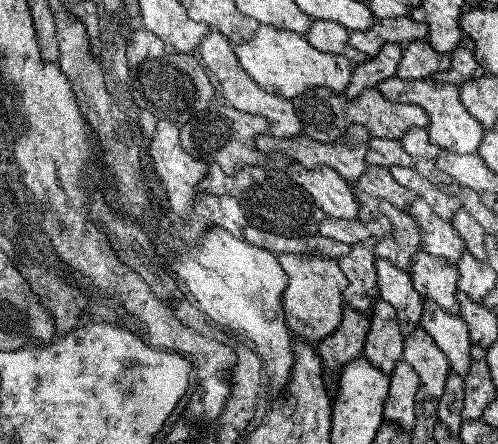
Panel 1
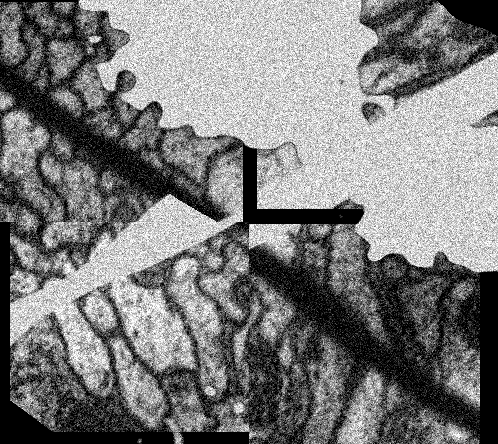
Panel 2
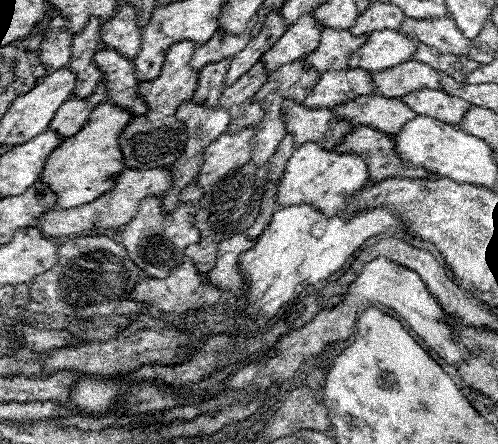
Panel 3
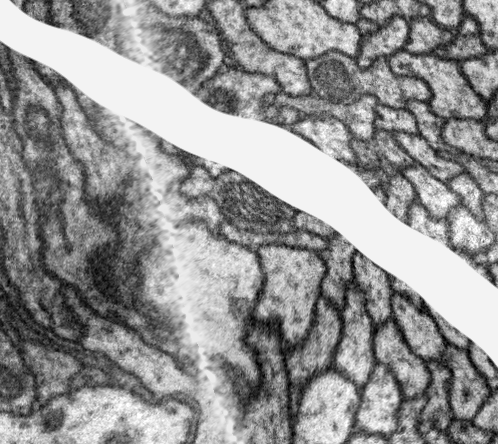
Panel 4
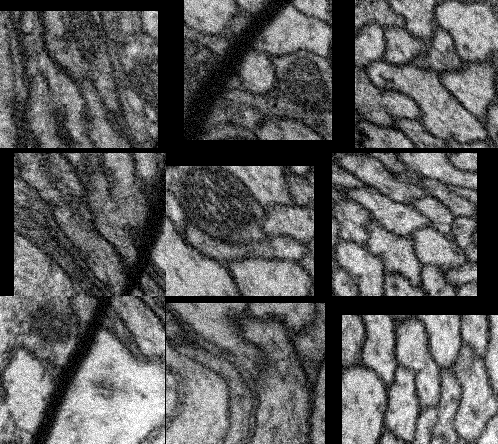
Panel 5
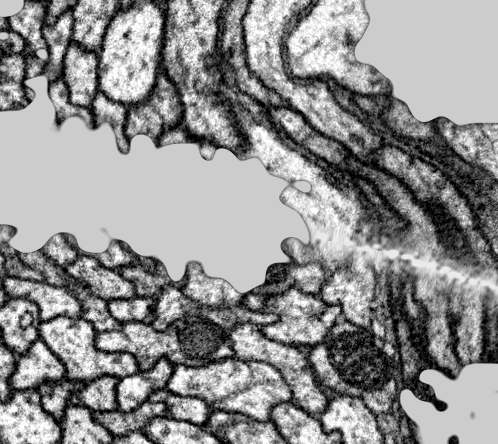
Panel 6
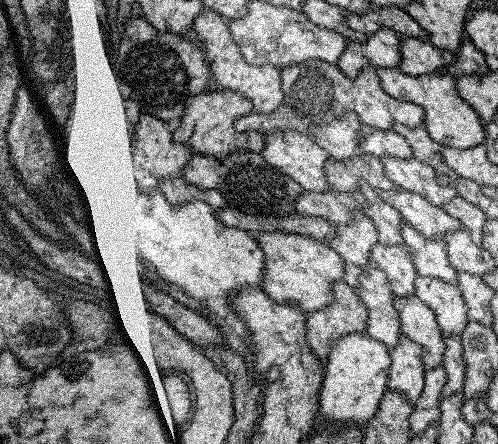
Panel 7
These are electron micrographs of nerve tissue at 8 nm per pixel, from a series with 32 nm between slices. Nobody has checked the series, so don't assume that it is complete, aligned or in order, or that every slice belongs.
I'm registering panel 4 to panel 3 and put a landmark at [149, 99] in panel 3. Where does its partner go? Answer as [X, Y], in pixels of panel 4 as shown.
[375, 71]

